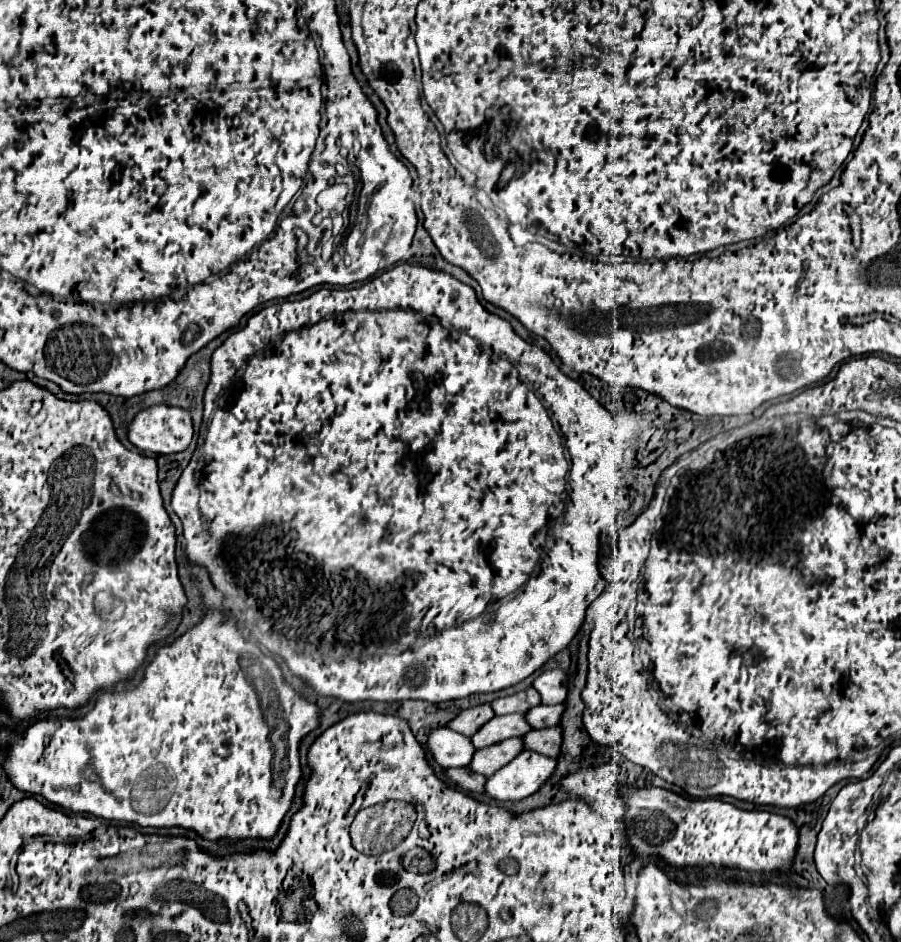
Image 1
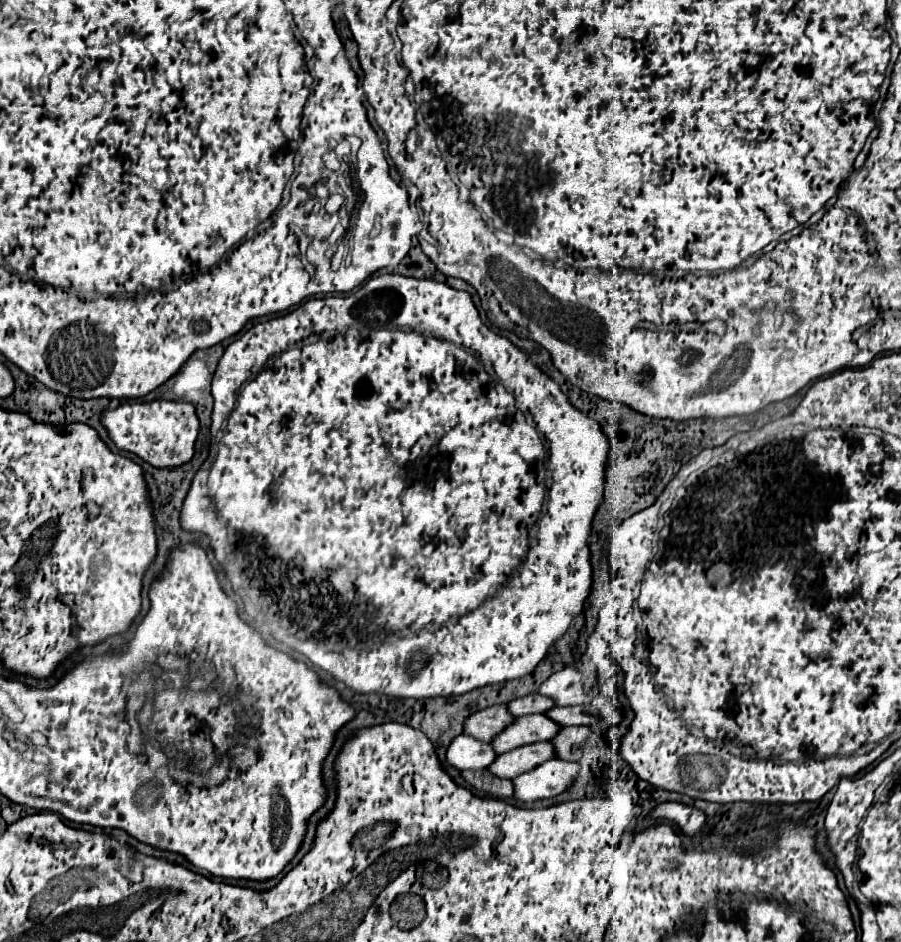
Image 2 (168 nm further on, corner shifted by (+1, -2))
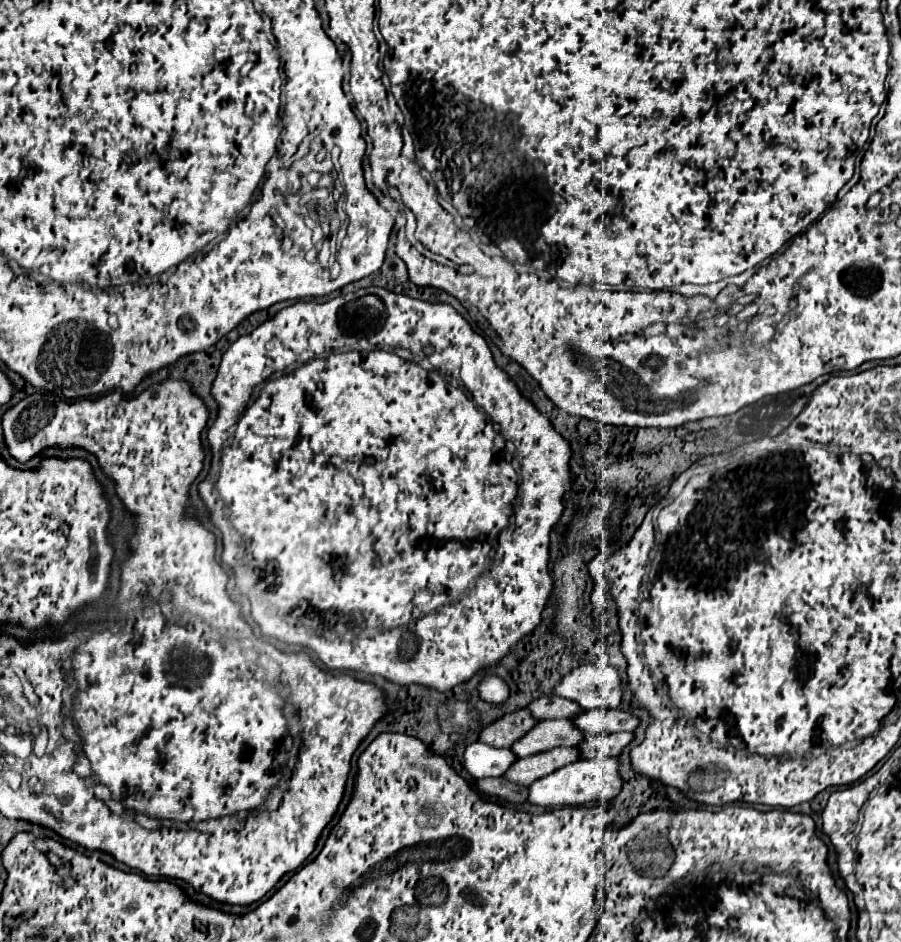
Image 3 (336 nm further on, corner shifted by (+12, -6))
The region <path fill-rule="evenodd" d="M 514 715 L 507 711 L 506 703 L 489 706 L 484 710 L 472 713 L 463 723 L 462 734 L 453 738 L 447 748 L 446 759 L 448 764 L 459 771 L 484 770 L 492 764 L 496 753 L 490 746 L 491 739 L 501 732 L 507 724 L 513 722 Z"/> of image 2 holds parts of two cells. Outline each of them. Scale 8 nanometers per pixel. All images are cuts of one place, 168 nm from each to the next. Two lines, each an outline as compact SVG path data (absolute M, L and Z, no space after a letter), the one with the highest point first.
M506 703L489 706L472 713L463 723L462 734L490 743L507 724L513 722L514 715L507 711Z
M464 734L453 738L446 751L448 764L459 771L484 770L496 757L490 743Z

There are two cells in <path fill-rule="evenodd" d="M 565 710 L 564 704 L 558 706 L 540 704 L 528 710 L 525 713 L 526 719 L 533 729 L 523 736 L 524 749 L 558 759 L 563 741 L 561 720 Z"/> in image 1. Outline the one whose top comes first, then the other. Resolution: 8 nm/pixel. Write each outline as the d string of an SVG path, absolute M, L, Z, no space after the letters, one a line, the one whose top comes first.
M540 704L535 708L528 710L525 715L530 726L533 726L533 729L539 729L561 725L565 710L566 706L564 706L564 704L558 704L558 706Z
M561 725L532 729L523 736L523 741L524 749L558 759L562 747L563 729Z

